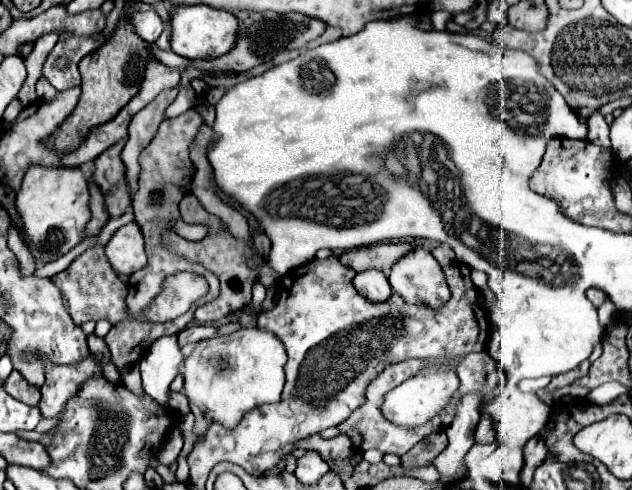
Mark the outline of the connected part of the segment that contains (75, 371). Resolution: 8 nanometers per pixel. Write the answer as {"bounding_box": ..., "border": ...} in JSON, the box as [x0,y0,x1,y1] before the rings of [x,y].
{"bounding_box":[38,354,102,418],"border":[[[90,354],[80,364],[46,362],[44,374],[46,374],[46,382],[40,388],[42,398],[38,402],[38,408],[44,418],[56,418],[64,410],[66,402],[72,396],[76,396],[76,390],[80,390],[80,386],[88,378],[102,374],[102,364],[94,354]]]}

